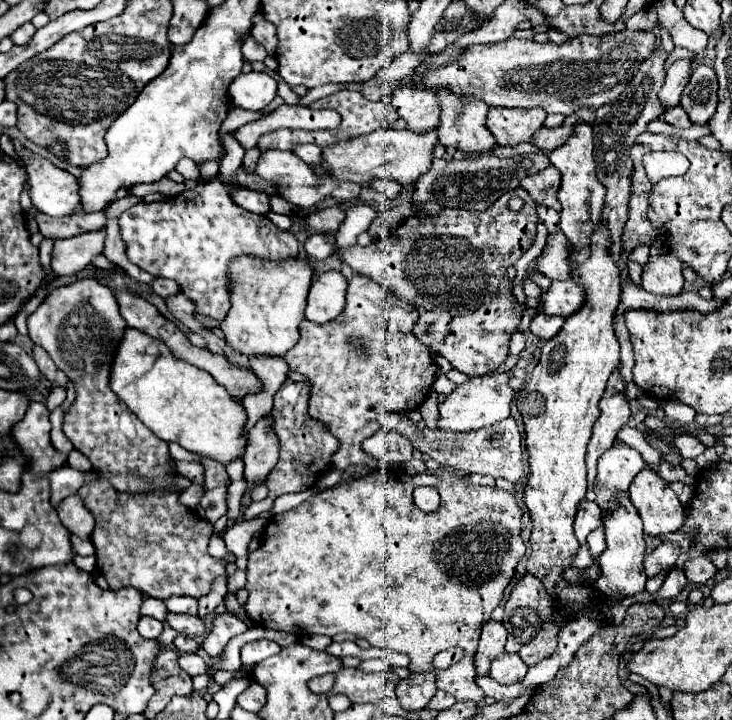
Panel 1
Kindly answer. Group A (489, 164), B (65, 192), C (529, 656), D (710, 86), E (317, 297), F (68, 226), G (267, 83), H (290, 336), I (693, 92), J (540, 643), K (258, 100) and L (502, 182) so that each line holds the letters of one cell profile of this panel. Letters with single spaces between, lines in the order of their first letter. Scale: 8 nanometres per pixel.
A L
B
C J
D I
E
F
G K
H

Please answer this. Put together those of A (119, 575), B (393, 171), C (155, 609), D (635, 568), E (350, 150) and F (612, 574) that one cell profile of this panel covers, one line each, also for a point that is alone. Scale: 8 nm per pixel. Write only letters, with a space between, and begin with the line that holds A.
A
B E
C
D F

